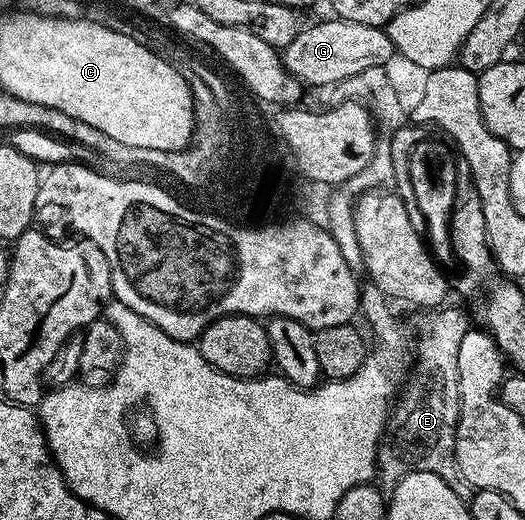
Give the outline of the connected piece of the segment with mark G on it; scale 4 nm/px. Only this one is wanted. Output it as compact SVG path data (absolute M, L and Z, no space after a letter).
M338 18L323 20L320 24L300 27L297 38L282 49L283 64L304 85L339 84L350 82L361 70L369 66L387 66L397 53L383 28L361 26L361 22L349 22Z

